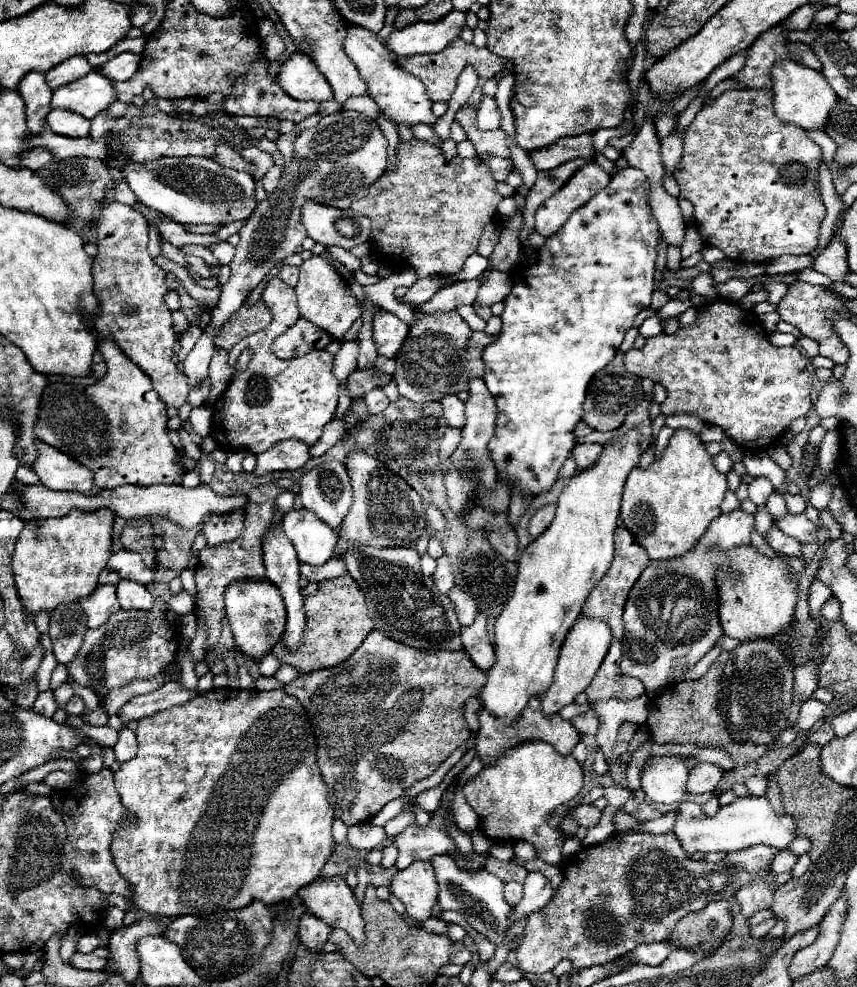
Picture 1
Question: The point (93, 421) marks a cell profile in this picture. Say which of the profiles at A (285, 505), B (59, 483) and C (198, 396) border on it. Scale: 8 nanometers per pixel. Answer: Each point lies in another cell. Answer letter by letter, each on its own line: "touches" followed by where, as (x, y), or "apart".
A: apart
B: touches (75, 459)
C: apart

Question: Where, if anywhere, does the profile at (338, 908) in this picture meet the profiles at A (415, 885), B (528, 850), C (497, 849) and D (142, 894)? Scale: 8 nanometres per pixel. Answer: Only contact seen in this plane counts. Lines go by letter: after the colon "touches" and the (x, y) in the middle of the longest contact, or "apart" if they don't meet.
A: apart
B: apart
C: apart
D: touches (307, 884)

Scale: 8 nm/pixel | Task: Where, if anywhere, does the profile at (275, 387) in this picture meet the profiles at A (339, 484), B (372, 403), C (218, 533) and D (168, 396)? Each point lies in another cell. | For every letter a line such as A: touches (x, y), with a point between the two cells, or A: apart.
A: apart
B: apart
C: apart
D: apart

